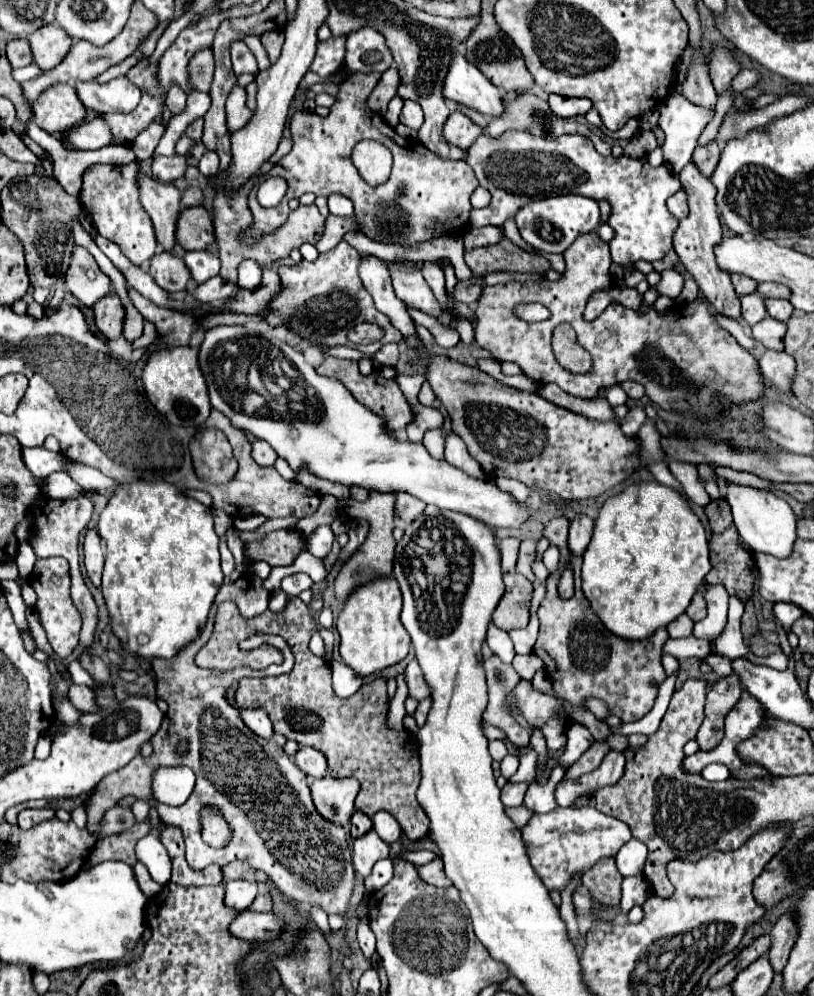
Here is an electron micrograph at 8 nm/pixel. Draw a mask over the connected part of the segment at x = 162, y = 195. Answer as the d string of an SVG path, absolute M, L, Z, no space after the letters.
M140 173L140 201L154 223L156 241L164 251L170 251L176 245L176 221L182 209L178 187L172 183L162 185Z

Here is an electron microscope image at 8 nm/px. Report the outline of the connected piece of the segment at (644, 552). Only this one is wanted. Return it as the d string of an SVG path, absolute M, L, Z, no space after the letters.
M640 481L626 487L622 493L608 497L596 521L588 515L574 517L570 523L568 545L572 555L582 555L586 551L582 565L582 591L602 623L622 639L646 639L646 635L650 637L658 627L664 627L680 617L710 571L704 525L676 489L656 481Z

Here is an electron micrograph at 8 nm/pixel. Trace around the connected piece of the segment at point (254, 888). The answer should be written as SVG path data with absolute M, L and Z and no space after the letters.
M236 879L236 881L228 881L226 883L226 905L238 911L244 911L252 905L252 901L256 899L258 893L258 883L256 881L248 881L248 879Z

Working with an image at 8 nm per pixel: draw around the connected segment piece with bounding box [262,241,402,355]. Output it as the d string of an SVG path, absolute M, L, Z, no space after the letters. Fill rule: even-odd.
M340 241L334 249L320 253L314 263L302 259L296 265L280 265L278 277L282 277L282 291L272 299L262 317L270 327L278 327L278 321L282 319L284 327L296 329L302 339L316 339L312 343L316 343L318 349L350 347L374 355L380 351L382 345L398 343L402 339L402 333L390 323L390 319L386 319L384 313L374 307L370 293L364 289L358 277L360 257L362 255L354 247L350 247L346 241ZM310 311L316 313L316 319L310 317ZM356 323L378 323L386 331L386 335L382 341L372 345L354 345L346 339L346 333Z

